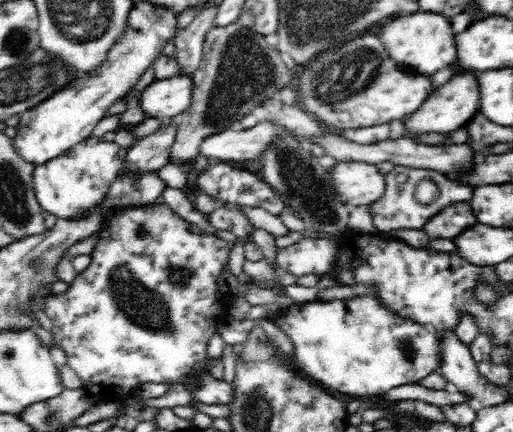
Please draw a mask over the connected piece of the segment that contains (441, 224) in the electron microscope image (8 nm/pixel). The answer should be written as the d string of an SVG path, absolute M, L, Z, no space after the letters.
M459 202L431 218L423 226L423 230L433 239L447 239L453 242L477 223L470 203Z

